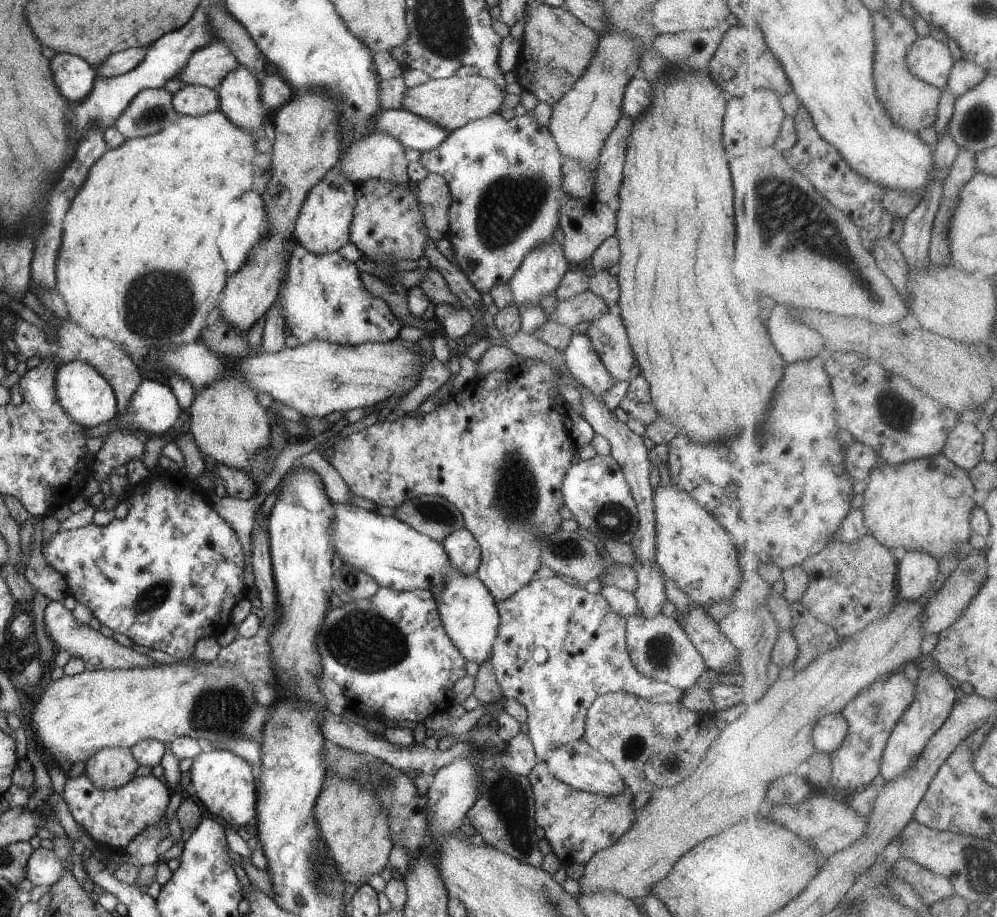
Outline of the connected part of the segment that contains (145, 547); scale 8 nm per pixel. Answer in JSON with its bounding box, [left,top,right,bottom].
[43,472,248,659]

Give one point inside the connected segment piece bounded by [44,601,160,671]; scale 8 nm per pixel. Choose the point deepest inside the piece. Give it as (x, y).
(98, 652)

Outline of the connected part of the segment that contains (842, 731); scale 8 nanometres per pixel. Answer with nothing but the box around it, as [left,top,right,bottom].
[815,712,851,754]

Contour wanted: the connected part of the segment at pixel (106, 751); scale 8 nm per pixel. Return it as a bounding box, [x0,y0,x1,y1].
[84,747,139,789]

